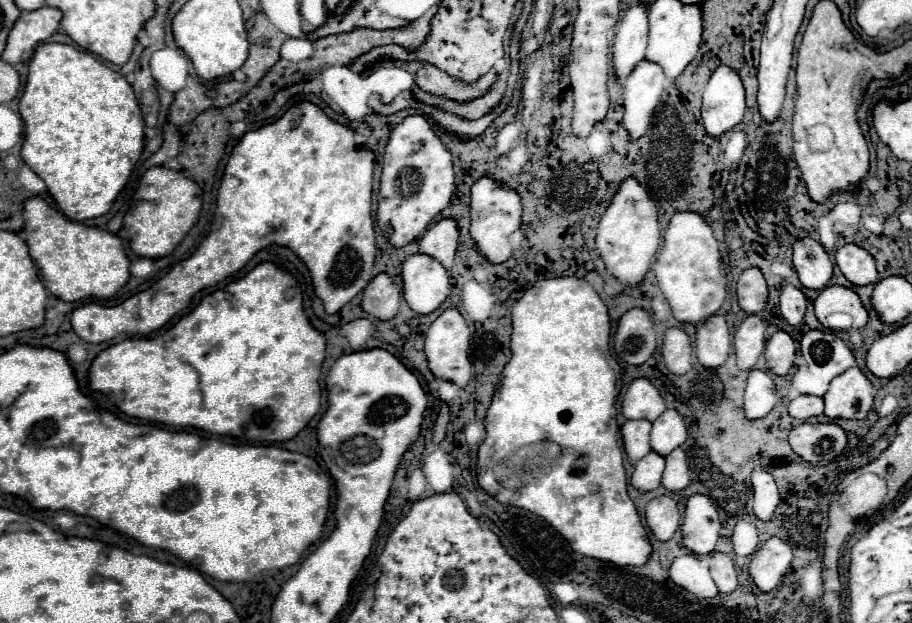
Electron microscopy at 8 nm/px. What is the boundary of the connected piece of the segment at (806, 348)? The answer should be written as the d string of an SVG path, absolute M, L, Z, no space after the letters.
M809 330L801 340L801 356L803 356L803 364L793 376L793 388L799 394L823 396L831 380L855 364L855 356L851 348L831 330Z

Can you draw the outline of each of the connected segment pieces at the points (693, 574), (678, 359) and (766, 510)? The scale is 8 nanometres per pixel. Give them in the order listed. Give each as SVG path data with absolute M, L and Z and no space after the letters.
M697 554L679 556L671 564L671 580L677 586L683 586L697 598L715 598L719 594L717 584L713 582L707 564Z
M679 326L667 328L661 350L665 364L673 374L685 374L691 370L693 348L691 348L691 338L683 328Z
M761 468L753 470L751 484L753 484L753 512L759 520L769 520L781 500L779 488L773 476Z

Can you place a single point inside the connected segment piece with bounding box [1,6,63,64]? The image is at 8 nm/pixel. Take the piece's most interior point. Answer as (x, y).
(33, 28)

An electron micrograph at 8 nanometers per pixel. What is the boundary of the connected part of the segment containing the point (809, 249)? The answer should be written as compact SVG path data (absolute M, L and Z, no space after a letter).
M801 238L793 244L793 268L805 288L823 290L833 274L833 264L825 248L813 238Z

